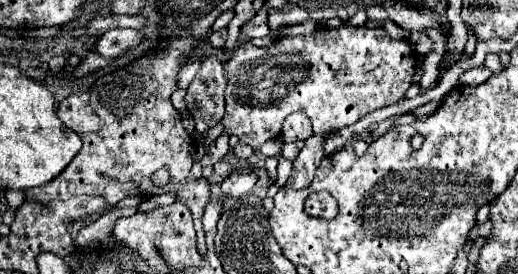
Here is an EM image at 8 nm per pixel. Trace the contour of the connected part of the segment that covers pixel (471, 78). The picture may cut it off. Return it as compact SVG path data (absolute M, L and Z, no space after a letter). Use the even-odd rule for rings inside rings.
M480 65L480 67L472 67L472 69L468 69L468 71L462 73L462 77L460 77L460 85L478 86L480 83L484 83L486 79L490 79L490 75L492 75L492 71L490 71L488 67L484 67L484 65Z

